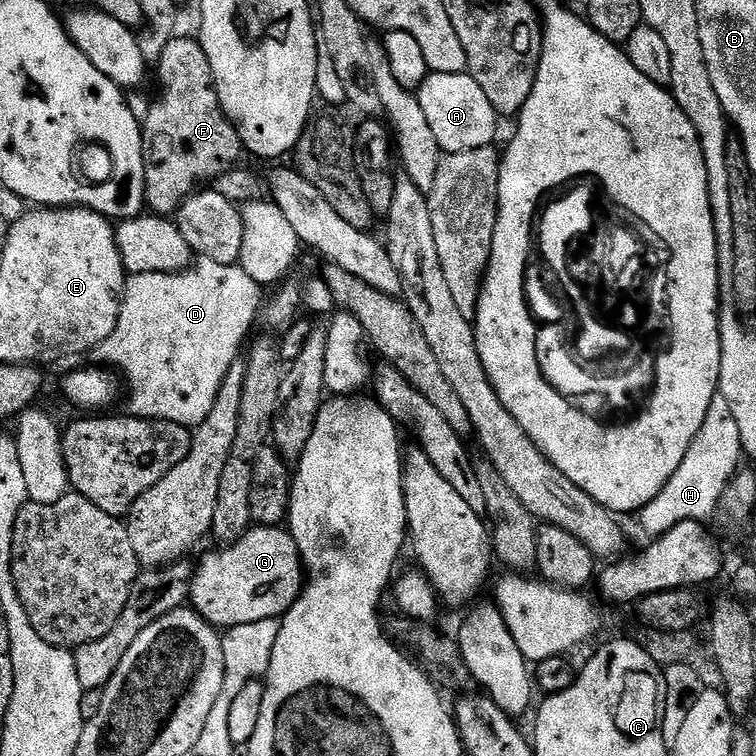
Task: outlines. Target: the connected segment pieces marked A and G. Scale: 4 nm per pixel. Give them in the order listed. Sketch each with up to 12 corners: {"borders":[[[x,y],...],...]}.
{"borders":[[[433,72],[418,95],[441,153],[486,148],[498,117],[472,76]],[[253,526],[195,565],[217,630],[283,617],[306,569],[291,531]]]}

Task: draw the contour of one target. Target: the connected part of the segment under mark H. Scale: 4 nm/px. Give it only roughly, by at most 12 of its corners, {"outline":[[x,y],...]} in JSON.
{"outline":[[718,394],[682,466],[638,513],[649,537],[710,521],[741,467]]}

